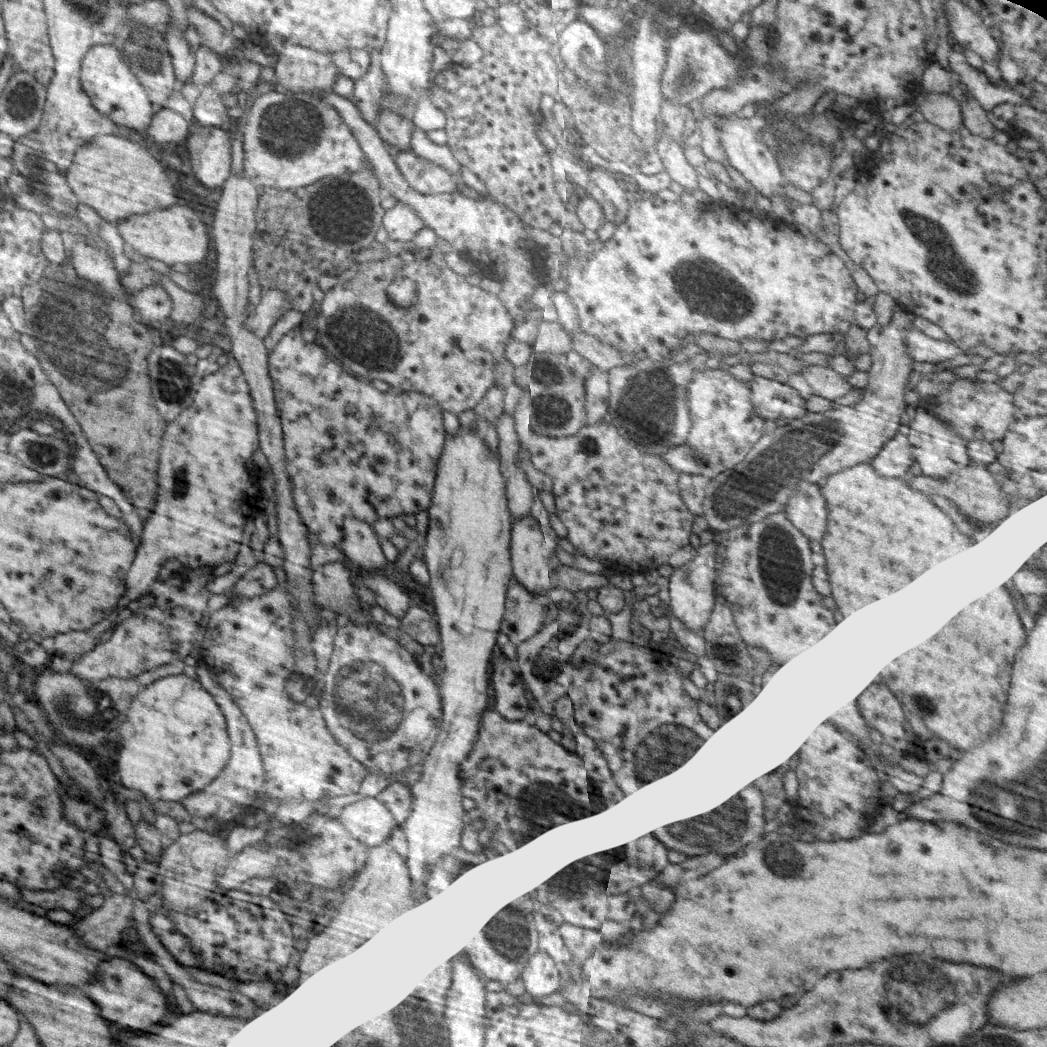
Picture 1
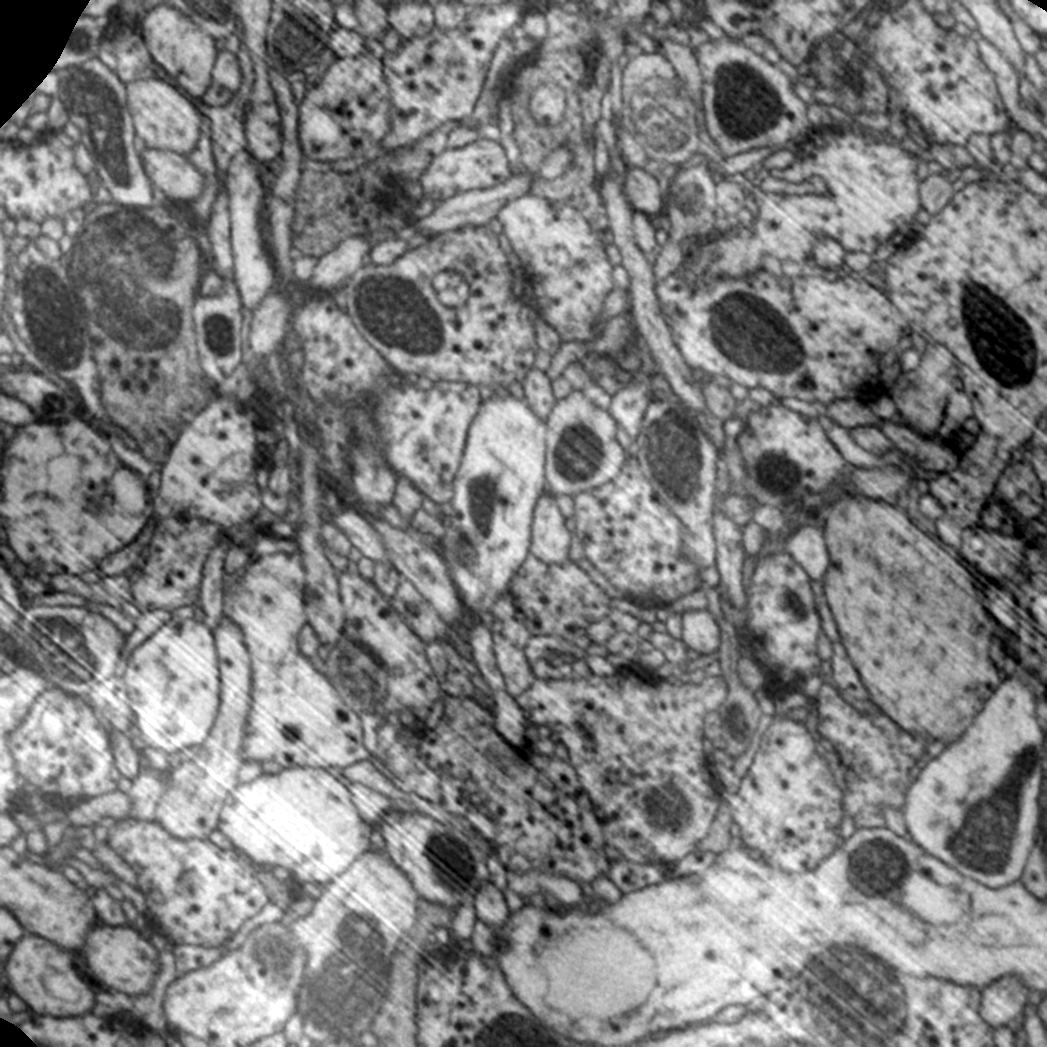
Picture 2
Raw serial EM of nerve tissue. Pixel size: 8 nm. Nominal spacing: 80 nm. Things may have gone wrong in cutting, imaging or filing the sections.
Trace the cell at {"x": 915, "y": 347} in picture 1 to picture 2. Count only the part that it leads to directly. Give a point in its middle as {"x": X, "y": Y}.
{"x": 959, "y": 408}

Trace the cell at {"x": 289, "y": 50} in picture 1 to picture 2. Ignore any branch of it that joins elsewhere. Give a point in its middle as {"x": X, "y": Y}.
{"x": 372, "y": 14}

